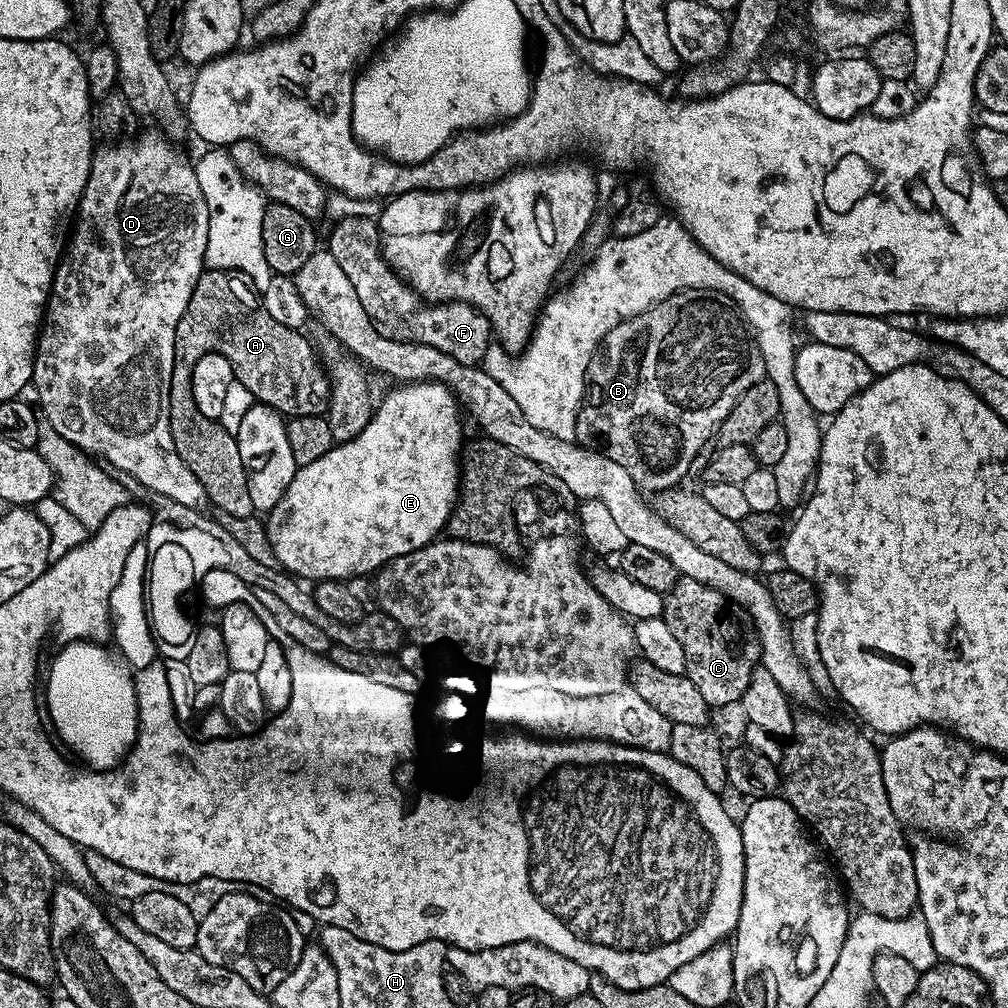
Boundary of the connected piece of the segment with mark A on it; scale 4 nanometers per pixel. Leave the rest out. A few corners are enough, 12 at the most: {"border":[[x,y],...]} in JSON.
{"border":[[205,269],[174,338],[173,397],[220,353],[255,401],[324,416],[311,339],[240,272]]}

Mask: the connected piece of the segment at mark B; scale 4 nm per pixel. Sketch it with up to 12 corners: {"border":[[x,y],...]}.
{"border":[[688,288],[606,334],[576,440],[661,494],[754,382],[732,300]]}

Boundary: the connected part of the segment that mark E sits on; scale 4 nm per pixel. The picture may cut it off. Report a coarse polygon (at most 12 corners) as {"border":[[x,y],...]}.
{"border":[[404,382],[267,513],[301,581],[432,543],[460,491],[462,408]]}

